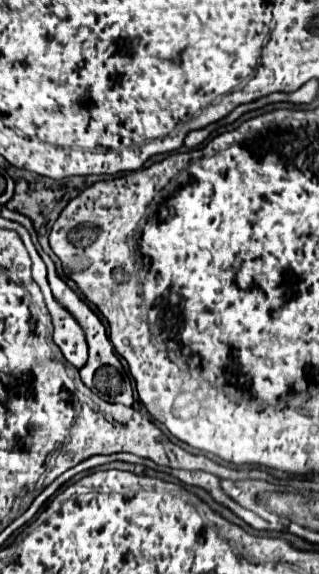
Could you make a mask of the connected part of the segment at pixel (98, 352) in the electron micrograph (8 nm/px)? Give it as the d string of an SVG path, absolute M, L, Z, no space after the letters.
M50 267L50 273L48 273L48 281L50 281L50 289L54 293L54 297L78 319L78 323L82 325L82 329L86 331L86 341L88 341L88 347L90 347L90 357L88 357L88 363L80 369L80 377L84 381L84 385L88 389L92 389L100 399L108 401L108 403L122 403L122 405L132 405L132 389L130 385L124 383L122 375L124 375L124 369L122 369L122 363L114 351L114 345L110 343L108 335L106 335L106 327L102 325L100 317L78 297L76 291L72 291L58 275L56 271L52 271Z

